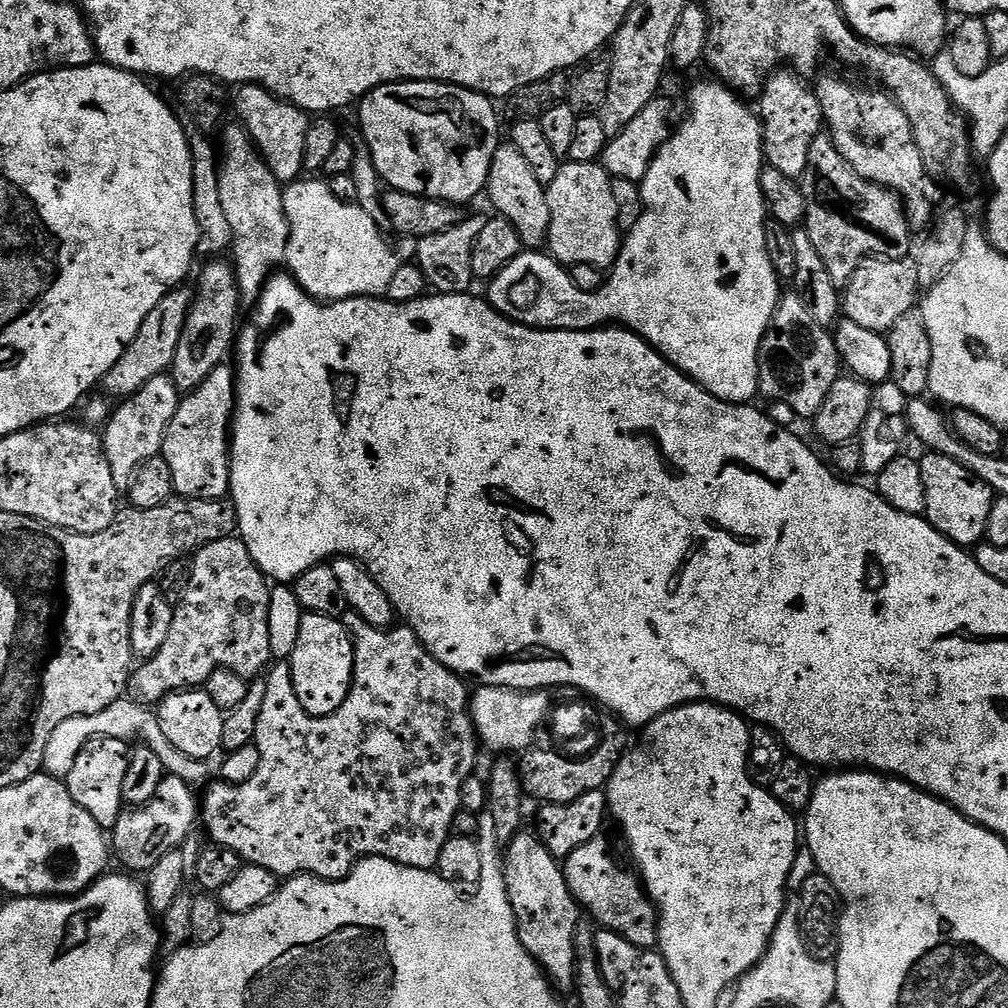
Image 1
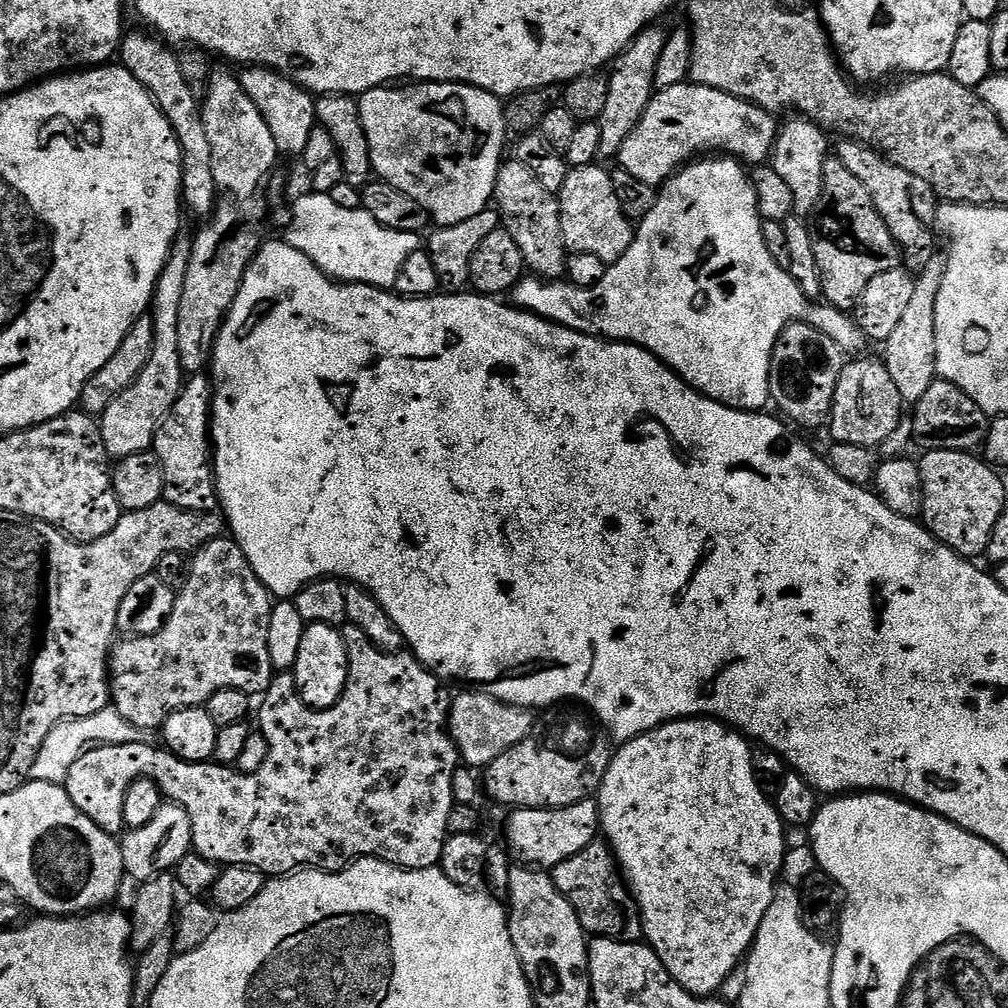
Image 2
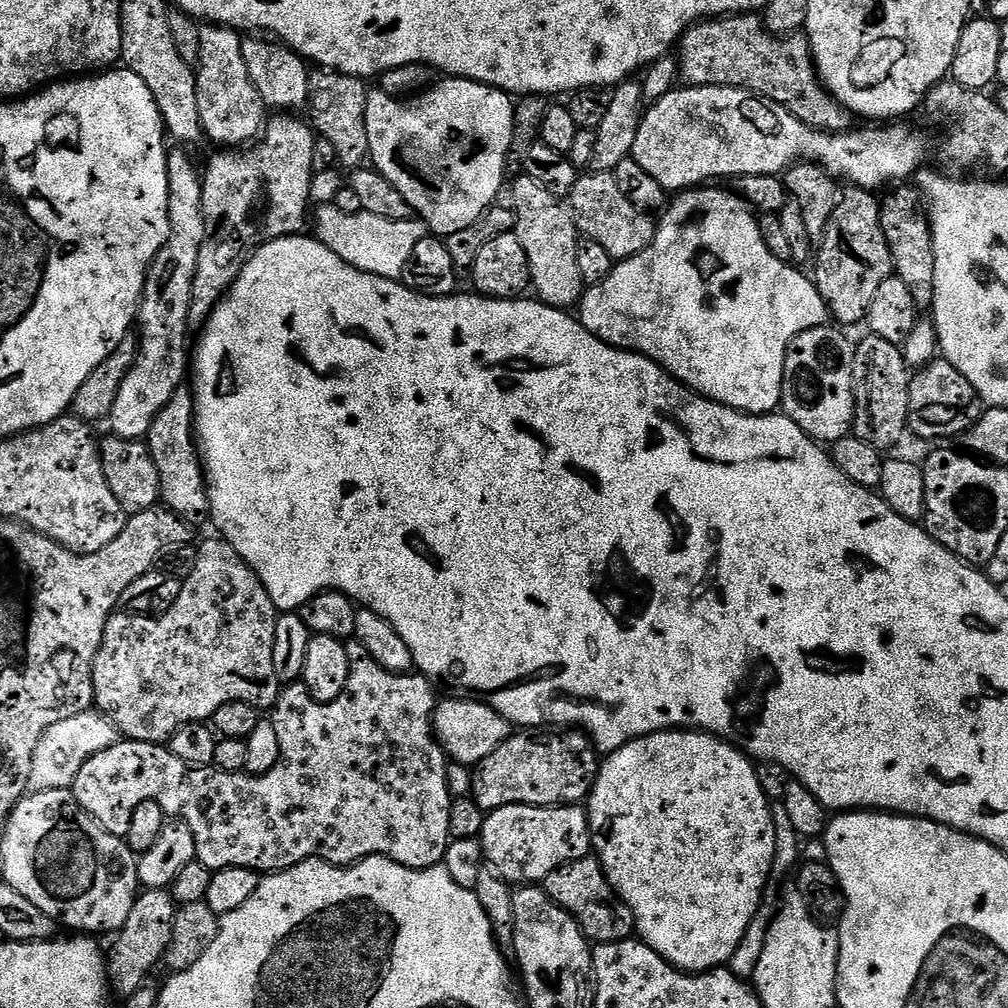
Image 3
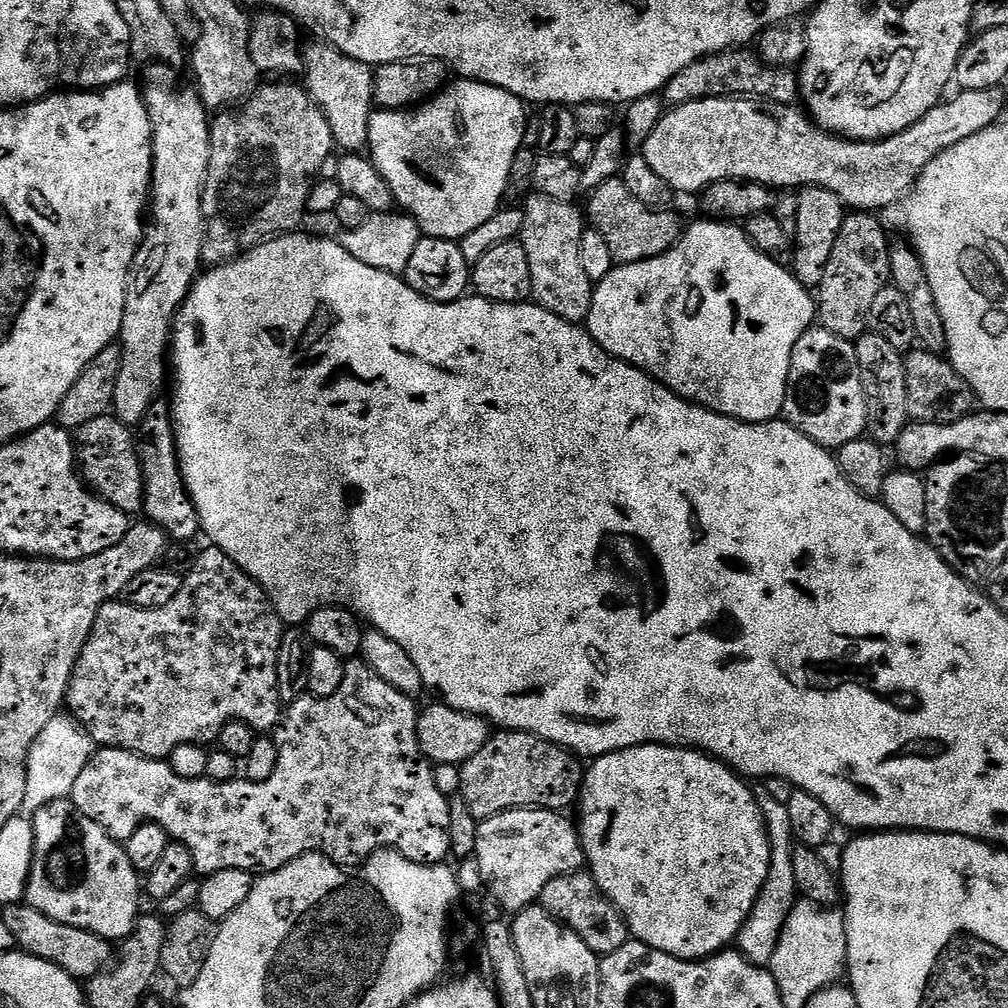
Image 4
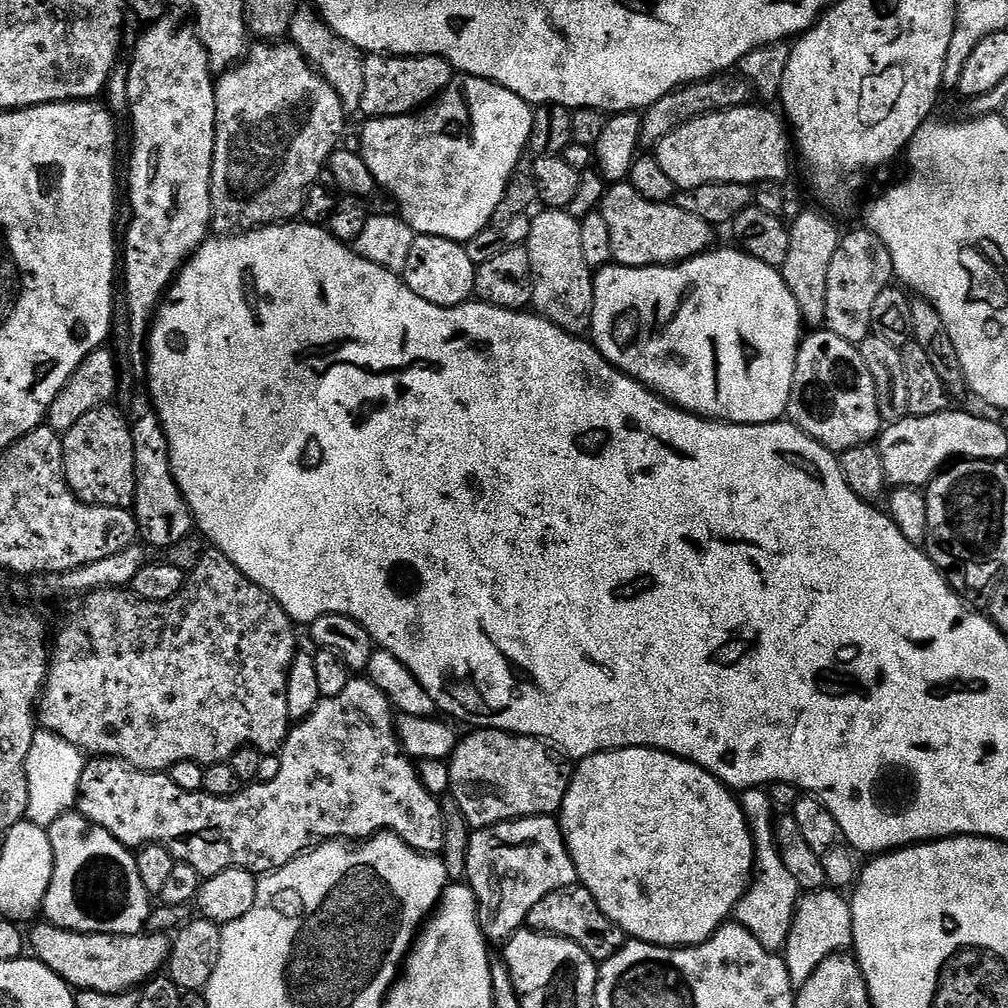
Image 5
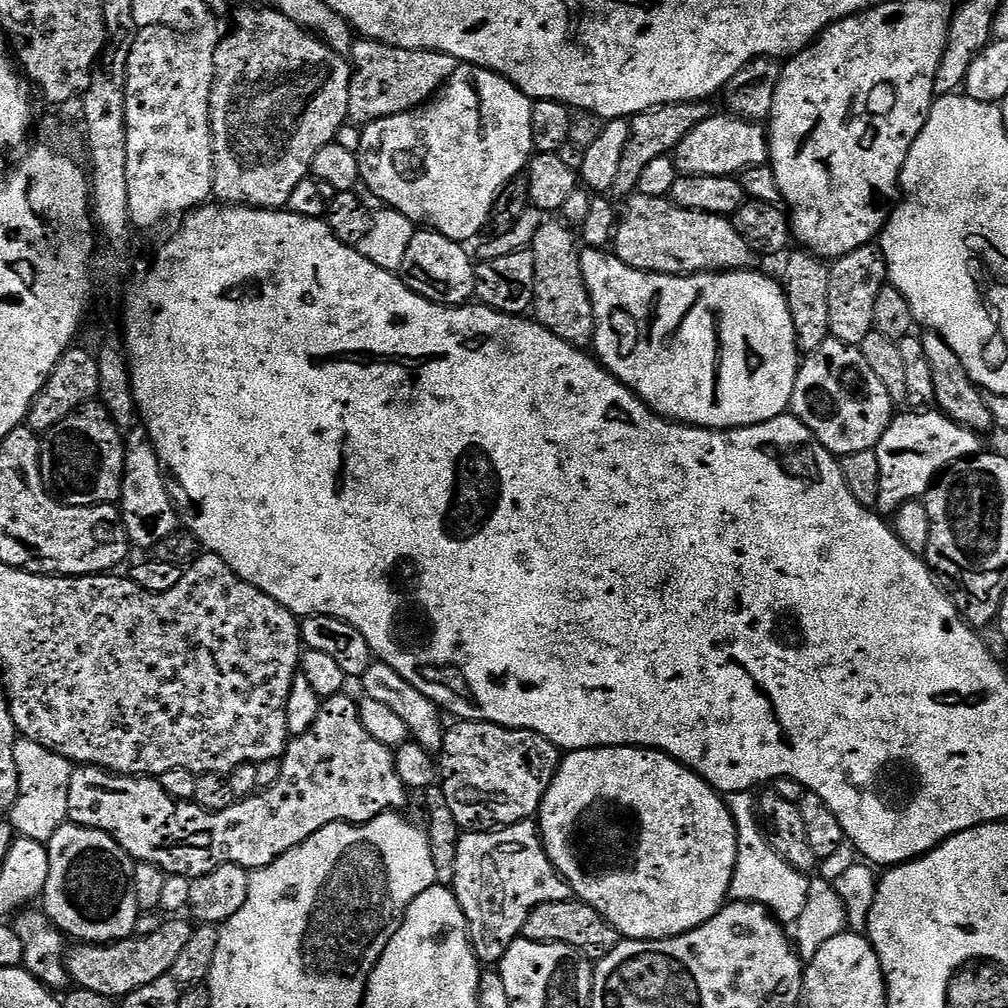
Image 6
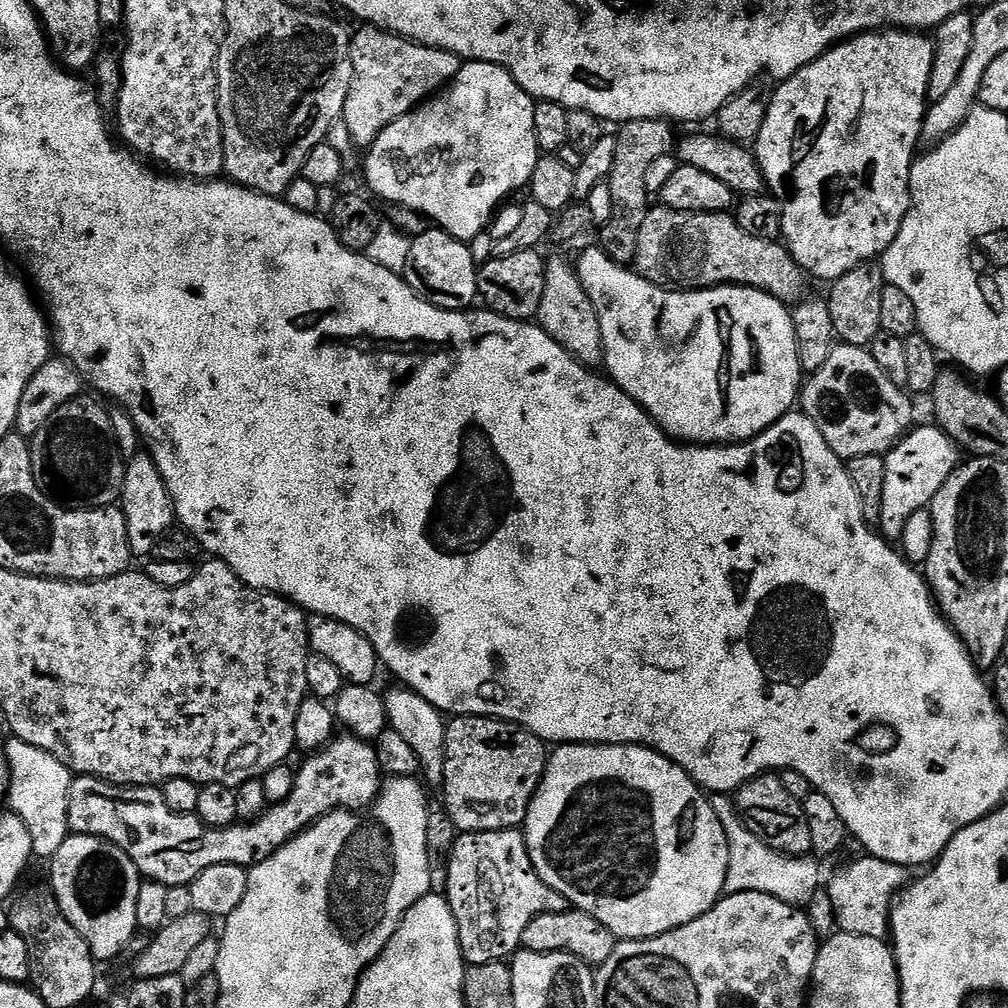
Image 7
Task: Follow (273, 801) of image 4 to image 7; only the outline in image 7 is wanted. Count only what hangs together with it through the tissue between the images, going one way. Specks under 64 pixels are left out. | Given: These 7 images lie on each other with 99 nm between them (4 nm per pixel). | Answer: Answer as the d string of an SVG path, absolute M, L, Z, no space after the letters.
M340 734L332 743L303 757L304 765L295 769L296 781L294 790L290 790L290 798L281 804L271 805L262 815L247 824L237 822L229 828L211 828L193 814L178 814L166 806L163 791L159 787L134 788L110 784L99 780L97 776L76 776L70 786L68 799L68 831L77 836L93 836L102 838L118 850L122 850L138 866L141 877L153 884L164 884L168 888L183 888L191 884L202 870L210 870L210 866L219 864L243 864L251 866L260 864L270 858L282 846L290 843L299 832L305 832L309 826L329 816L332 812L347 810L360 812L367 810L376 803L382 787L382 773L378 766L376 749L367 740L359 740L351 734Z

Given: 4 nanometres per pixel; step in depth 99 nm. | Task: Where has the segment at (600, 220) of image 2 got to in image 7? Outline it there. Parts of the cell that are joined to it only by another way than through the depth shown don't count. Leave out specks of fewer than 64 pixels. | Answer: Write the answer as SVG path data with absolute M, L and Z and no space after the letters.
M652 206L649 207L646 218L636 234L638 242L634 271L659 288L673 292L697 292L703 288L739 286L762 290L785 302L799 301L805 295L805 273L796 265L783 243L746 234L746 230L738 226L735 215L728 212L683 212L663 206Z

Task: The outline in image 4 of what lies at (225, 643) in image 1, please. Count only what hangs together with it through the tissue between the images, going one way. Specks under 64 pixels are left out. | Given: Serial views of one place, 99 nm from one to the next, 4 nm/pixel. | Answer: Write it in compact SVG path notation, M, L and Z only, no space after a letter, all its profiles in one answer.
M215 546L205 547L200 556L194 562L194 570L183 577L184 585L178 590L178 595L166 606L157 608L139 608L125 604L123 599L109 600L98 610L98 618L92 627L90 638L82 650L82 654L76 663L76 669L72 671L70 686L66 697L66 708L74 717L77 724L92 737L93 745L105 748L121 748L137 752L139 756L148 756L151 760L163 760L172 751L183 744L207 745L208 740L215 741L220 731L231 720L241 720L256 729L257 733L268 734L279 725L282 715L282 701L280 698L280 683L278 682L278 650L282 646L282 638L286 631L286 625L281 620L278 610L272 604L270 597L230 558L222 549Z

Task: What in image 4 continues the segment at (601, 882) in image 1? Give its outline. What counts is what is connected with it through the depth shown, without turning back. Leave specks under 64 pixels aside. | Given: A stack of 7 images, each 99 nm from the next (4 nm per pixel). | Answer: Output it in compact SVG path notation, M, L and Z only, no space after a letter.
M587 870L567 872L546 882L538 904L555 920L574 930L574 934L578 934L578 938L582 938L582 942L586 942L586 946L590 946L590 950L595 952L597 957L609 956L623 944L629 943L630 929L624 920L624 915L608 901L606 894L602 894L591 872Z

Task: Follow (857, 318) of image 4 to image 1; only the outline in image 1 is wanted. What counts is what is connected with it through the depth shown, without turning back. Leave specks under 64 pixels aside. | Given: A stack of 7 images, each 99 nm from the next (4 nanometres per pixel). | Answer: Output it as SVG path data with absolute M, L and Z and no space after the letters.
M822 134L814 138L802 187L806 202L802 228L817 247L822 262L826 262L826 270L836 285L847 286L863 260L909 259L914 233L908 227L899 196L854 171L846 158L838 154L831 136Z

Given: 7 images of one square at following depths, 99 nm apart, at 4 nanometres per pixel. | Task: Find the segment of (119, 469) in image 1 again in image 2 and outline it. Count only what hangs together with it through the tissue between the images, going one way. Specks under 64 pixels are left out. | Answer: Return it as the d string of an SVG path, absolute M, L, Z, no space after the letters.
M177 239L172 246L166 266L156 283L152 295L150 315L154 326L154 350L150 352L150 362L142 366L142 374L138 374L136 381L98 418L102 442L106 446L109 457L117 461L124 460L139 452L147 452L155 445L156 435L178 394L184 389L186 373L182 366L182 353L178 351L178 309L182 303L182 290L186 290L186 270L190 266L192 240Z

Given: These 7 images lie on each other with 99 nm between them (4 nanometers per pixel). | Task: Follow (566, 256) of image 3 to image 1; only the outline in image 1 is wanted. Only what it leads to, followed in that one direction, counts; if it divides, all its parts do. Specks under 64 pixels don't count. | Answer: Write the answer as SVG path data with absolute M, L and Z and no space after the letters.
M502 142L496 147L496 153L490 162L487 196L489 202L500 211L497 213L503 219L509 220L514 230L518 230L520 243L525 249L540 250L545 247L550 222L550 202L546 185L538 182L538 178L534 178L526 158L518 154L518 150L511 142Z

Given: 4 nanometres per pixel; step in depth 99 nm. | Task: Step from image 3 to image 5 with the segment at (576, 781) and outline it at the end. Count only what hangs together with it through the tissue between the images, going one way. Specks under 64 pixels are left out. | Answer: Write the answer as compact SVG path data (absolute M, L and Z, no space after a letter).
M477 728L459 741L447 761L450 774L448 792L458 802L469 829L489 828L507 820L520 820L523 816L550 816L559 813L566 798L573 769L564 765L565 757L551 743L534 736L519 736L497 728Z

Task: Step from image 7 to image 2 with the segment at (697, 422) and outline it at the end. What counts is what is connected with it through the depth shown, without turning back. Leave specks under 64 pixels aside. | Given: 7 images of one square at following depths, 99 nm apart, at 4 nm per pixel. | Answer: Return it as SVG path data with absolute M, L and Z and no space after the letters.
M724 154L689 163L662 185L650 214L635 229L630 250L618 262L607 265L605 277L597 285L585 290L569 282L545 282L528 274L512 289L511 303L575 332L621 344L637 344L711 400L741 408L743 412L767 409L772 394L772 351L787 324L803 322L821 330L840 328L840 348L846 354L863 353L860 351L866 345L866 337L849 313L827 302L808 300L787 268L770 258L760 229L762 217L756 205L756 185L744 168L741 161Z

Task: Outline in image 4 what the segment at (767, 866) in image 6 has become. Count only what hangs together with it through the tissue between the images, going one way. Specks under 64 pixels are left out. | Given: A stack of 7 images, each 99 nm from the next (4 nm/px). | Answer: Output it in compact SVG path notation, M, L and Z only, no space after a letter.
M760 786L755 789L756 800L760 803L760 812L764 816L764 824L768 828L768 841L772 844L772 857L770 870L742 930L736 935L735 947L752 964L761 966L771 965L774 950L778 946L778 938L782 934L782 926L786 926L786 918L790 910L796 905L798 893L794 882L794 862L792 849L794 841L790 830L790 810L788 805L770 798L767 787Z

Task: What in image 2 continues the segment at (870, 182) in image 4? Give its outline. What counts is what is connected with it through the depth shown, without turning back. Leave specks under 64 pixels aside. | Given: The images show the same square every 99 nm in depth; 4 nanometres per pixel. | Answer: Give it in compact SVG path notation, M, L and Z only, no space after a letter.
M685 82L678 86L659 89L653 95L638 126L630 130L630 138L622 142L618 164L626 170L626 174L634 174L638 182L646 182L653 186L664 185L681 168L705 154L727 154L749 165L752 163L752 166L760 166L771 157L777 131L777 117L757 104L739 100L722 90Z

